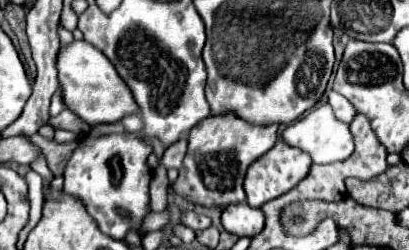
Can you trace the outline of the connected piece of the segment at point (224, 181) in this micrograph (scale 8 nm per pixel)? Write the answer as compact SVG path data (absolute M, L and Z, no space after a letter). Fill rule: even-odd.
M235 115L207 117L197 123L189 133L189 151L185 155L179 177L173 183L173 191L187 201L203 205L207 209L225 209L231 203L245 201L243 179L247 167L265 155L277 141L279 125L253 125ZM205 173L219 173L215 187L207 187Z

